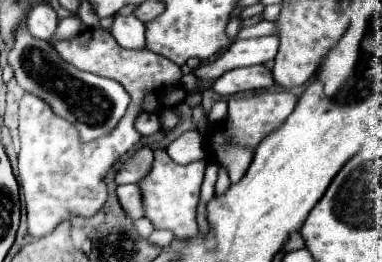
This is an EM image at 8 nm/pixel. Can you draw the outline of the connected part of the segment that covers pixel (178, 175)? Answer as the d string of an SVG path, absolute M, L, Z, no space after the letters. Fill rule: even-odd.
M155 149L155 161L151 171L139 181L143 195L145 217L153 223L155 229L167 229L175 239L193 239L197 235L195 209L199 203L199 189L203 183L203 173L207 167L205 159L193 161L189 165L177 165L165 149Z

